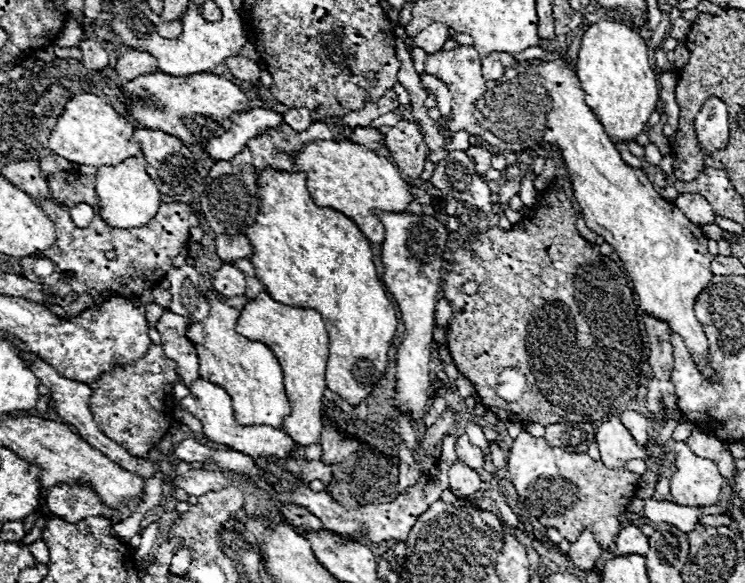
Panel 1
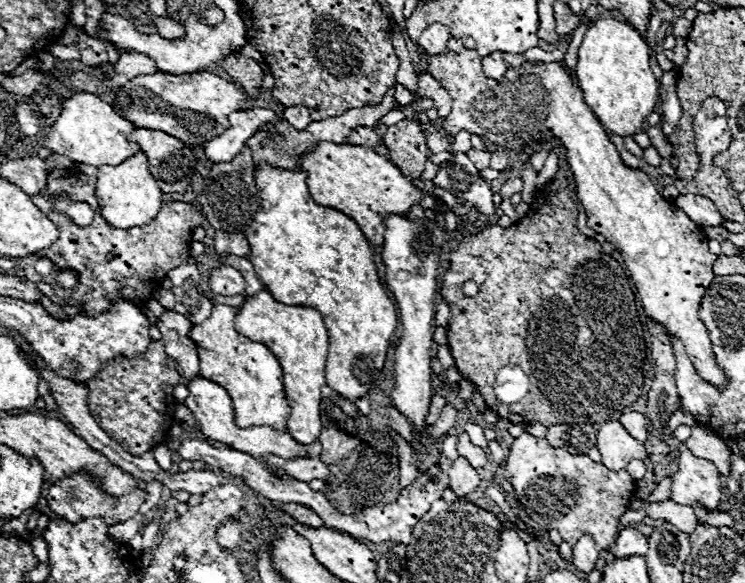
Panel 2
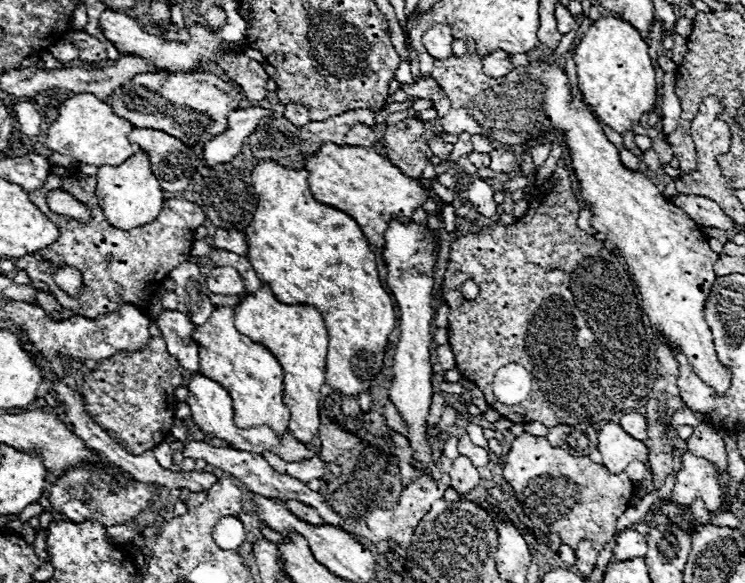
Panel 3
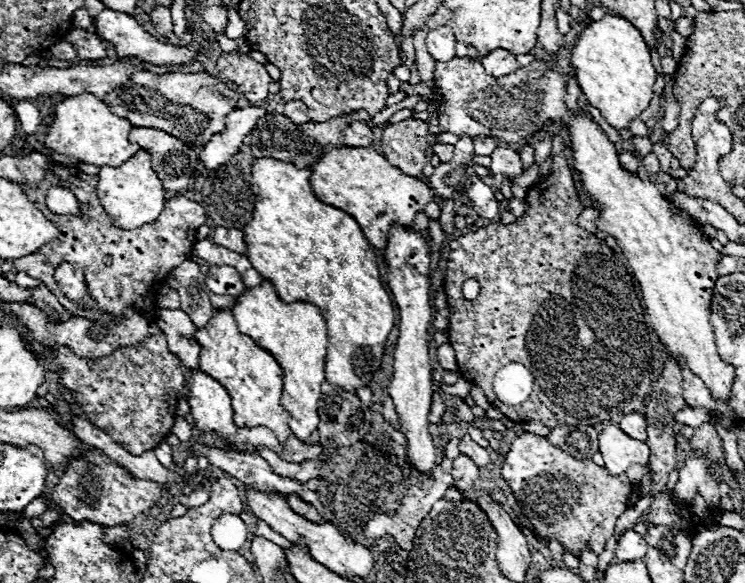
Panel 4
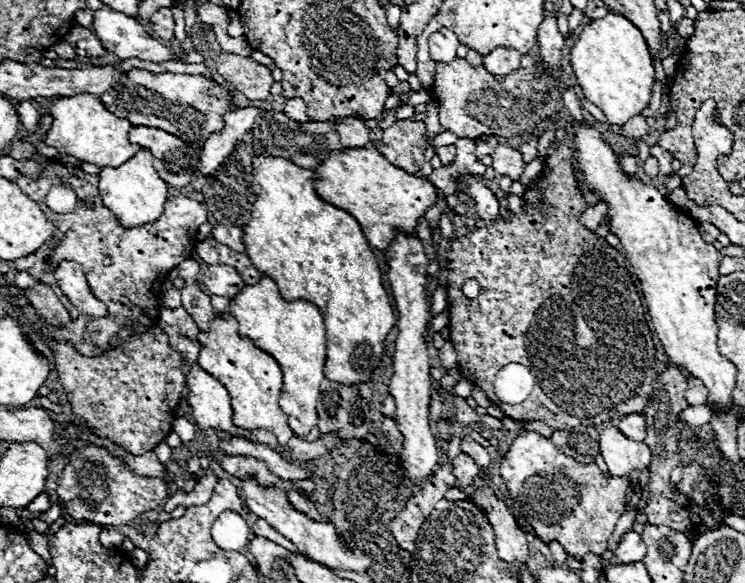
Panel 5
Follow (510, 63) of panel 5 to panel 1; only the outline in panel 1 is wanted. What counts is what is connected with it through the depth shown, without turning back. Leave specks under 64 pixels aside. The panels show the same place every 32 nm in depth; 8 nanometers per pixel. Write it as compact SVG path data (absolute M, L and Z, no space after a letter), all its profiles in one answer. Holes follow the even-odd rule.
M494 52L490 56L486 56L482 60L482 76L486 80L500 80L504 76L504 66L502 66L502 60L500 60L500 54Z

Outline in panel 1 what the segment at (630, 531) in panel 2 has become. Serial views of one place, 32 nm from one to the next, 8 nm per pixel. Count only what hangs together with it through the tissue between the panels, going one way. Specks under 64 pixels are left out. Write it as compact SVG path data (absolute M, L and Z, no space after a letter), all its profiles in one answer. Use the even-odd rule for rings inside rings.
M628 524L618 532L616 550L614 550L616 556L624 556L630 552L640 554L640 556L646 556L646 552L648 552L648 538L634 524Z

